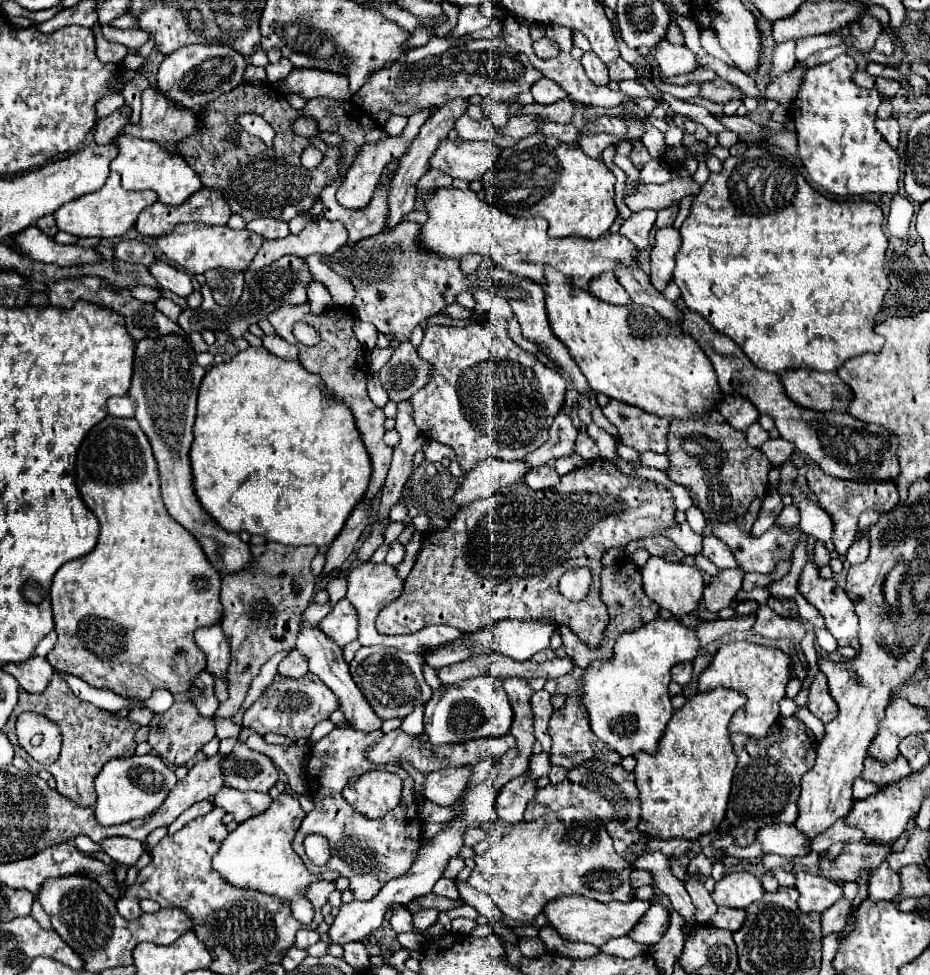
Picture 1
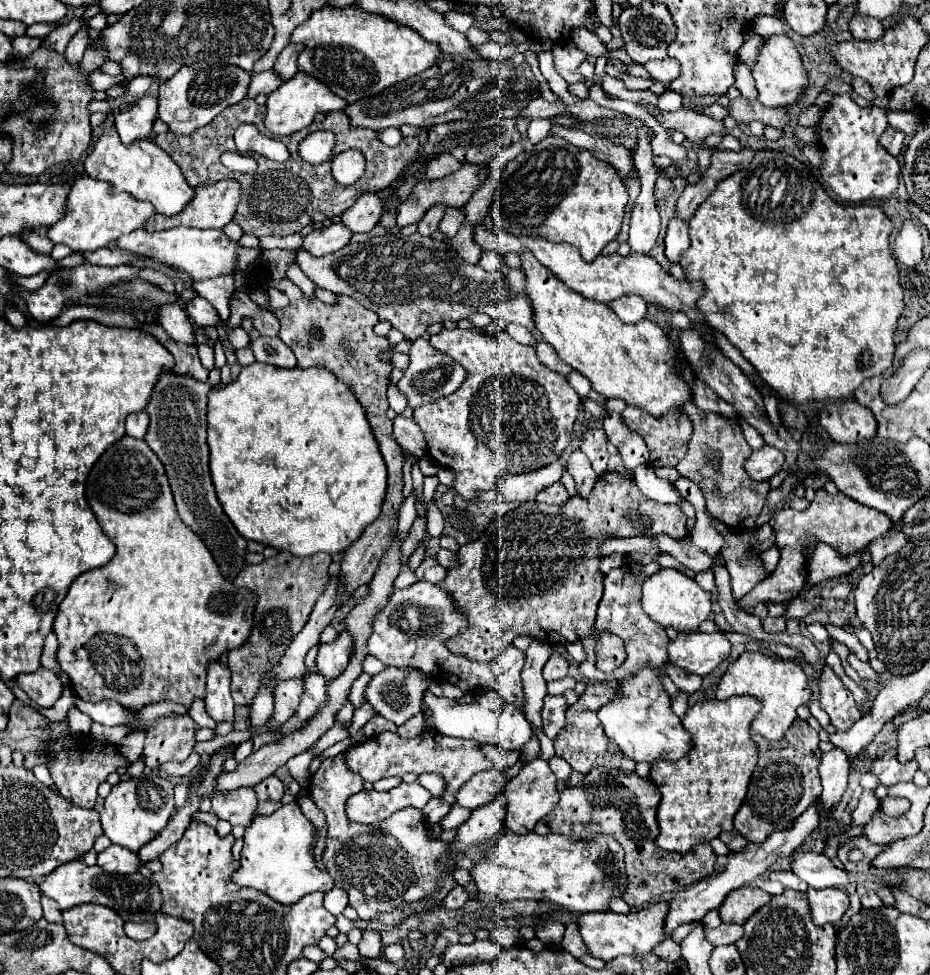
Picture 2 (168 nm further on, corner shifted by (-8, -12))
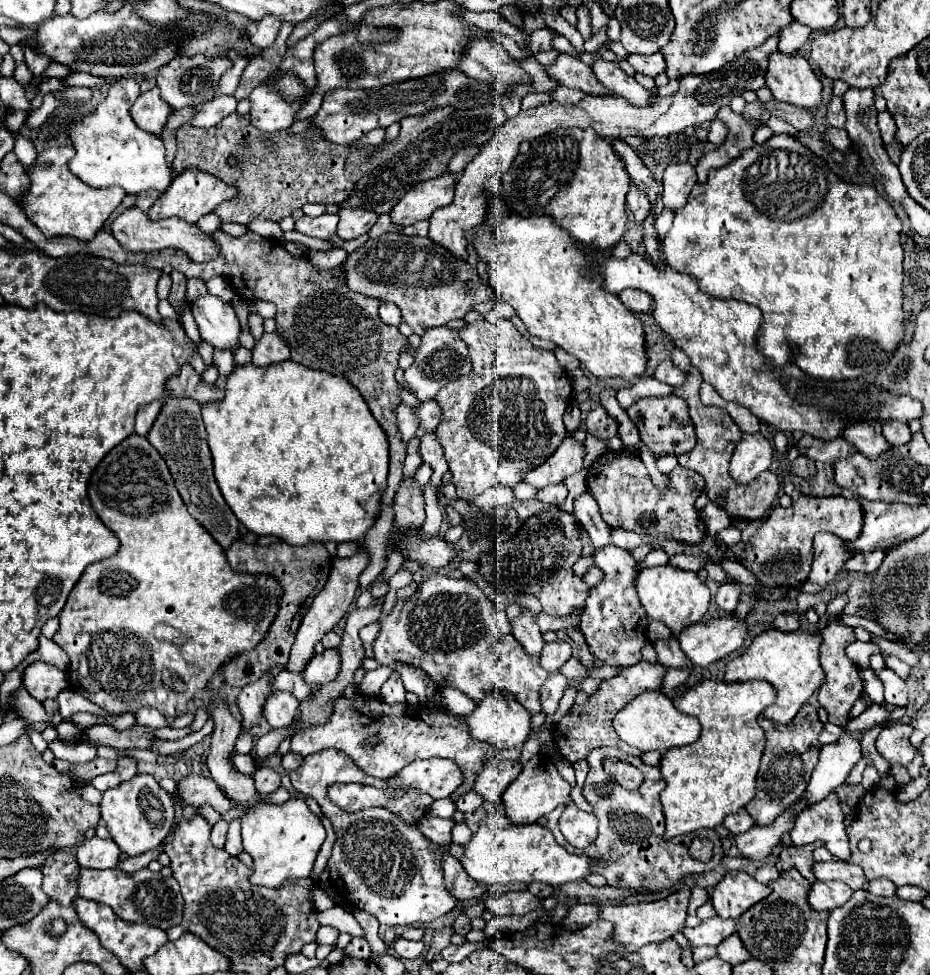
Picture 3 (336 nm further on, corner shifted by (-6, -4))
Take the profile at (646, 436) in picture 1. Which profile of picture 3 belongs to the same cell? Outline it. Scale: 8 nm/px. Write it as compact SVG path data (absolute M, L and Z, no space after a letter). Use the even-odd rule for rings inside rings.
M678 396L640 398L628 408L628 416L636 424L642 440L654 452L654 456L664 456L664 454L680 456L684 452L690 452L696 444L696 432L688 416L688 404Z

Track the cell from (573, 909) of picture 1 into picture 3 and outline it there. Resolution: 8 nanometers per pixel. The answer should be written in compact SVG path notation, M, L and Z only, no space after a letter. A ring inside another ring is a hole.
M682 888L658 902L602 906L600 918L614 924L614 936L616 936L616 940L620 940L620 944L624 944L624 948L640 950L644 944L664 942L684 928L684 922L688 916L688 900L690 900L690 888Z

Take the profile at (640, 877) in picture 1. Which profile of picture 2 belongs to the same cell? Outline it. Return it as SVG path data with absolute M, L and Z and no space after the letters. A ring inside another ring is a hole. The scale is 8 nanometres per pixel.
M592 768L584 782L560 792L560 800L554 810L544 816L534 832L550 834L562 832L578 838L592 838L594 834L612 834L626 852L626 874L630 876L630 888L622 896L632 908L640 908L662 894L686 890L690 884L712 874L716 866L716 854L710 844L698 844L686 854L662 852L656 846L658 822L656 808L660 792L650 778L638 778L634 772L622 772L616 768Z

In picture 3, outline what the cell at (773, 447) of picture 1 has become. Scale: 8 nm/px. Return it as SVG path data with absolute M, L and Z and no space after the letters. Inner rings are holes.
M742 434L730 460L730 476L736 484L750 484L760 472L768 470L774 458L770 442L760 434Z

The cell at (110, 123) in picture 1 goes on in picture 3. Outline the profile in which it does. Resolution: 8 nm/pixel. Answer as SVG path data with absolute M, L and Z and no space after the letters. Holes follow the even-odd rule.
M152 88L148 92L142 92L136 100L136 104L132 106L132 120L146 132L152 134L160 134L172 108L168 104L164 104L164 100L160 98L158 88Z

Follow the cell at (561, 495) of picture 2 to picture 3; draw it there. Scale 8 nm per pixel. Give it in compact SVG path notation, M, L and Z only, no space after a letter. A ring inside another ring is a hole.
M562 482L554 484L554 486L546 486L538 492L538 500L544 504L552 504L552 506L562 506L566 496L568 496L568 490Z

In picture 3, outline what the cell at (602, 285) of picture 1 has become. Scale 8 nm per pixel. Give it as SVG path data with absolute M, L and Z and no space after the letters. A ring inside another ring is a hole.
M628 288L628 290L620 292L618 298L620 298L622 304L624 304L626 308L630 308L632 312L648 312L648 310L652 308L652 298L650 298L646 292L642 292L642 290L632 290L632 288Z

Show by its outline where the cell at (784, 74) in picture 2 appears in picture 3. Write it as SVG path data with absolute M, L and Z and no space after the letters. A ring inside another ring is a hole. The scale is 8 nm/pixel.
M772 54L768 64L768 80L774 98L800 108L818 108L822 102L822 84L812 66L804 58Z

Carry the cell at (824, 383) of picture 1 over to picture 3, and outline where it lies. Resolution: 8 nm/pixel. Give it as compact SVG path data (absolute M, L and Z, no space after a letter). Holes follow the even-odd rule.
M852 424L852 428L844 430L844 438L854 444L866 458L876 460L882 452L890 450L890 444L882 436L880 426L874 424Z

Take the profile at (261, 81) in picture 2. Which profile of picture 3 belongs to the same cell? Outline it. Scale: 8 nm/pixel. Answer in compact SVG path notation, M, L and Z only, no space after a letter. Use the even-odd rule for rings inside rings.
M216 96L208 104L196 112L196 120L192 120L192 126L198 128L208 128L212 124L220 124L222 118L232 114L236 110L236 98L234 96Z

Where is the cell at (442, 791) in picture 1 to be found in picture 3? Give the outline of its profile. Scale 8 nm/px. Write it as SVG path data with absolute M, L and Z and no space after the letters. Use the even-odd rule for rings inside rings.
M490 760L488 766L476 778L474 790L484 796L484 800L500 802L508 784L522 772L520 762L510 760Z

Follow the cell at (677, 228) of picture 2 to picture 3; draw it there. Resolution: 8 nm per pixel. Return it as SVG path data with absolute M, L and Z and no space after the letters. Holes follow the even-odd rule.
M684 162L684 164L668 166L664 172L664 192L662 192L664 204L672 210L684 206L688 200L686 196L692 190L696 180L698 178L696 178L696 170L692 164Z

